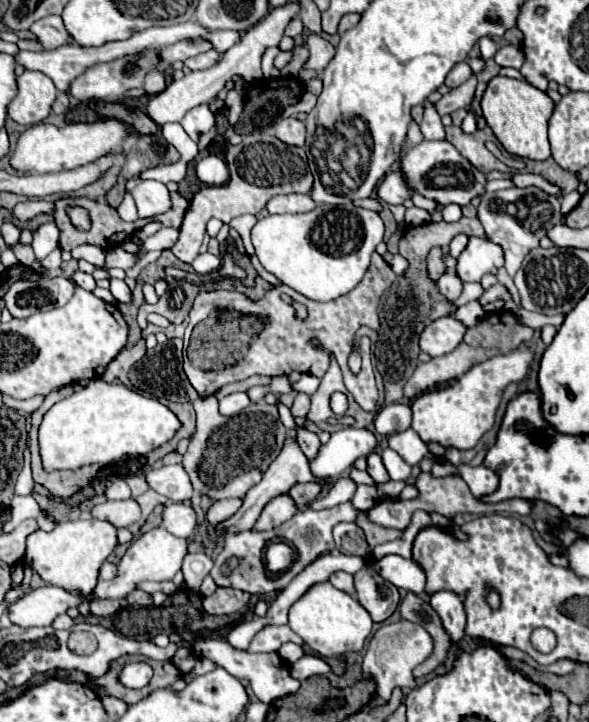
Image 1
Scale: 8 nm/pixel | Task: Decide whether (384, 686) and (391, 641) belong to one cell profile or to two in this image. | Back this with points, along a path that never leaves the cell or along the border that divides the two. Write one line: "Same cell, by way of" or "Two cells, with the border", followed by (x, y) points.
Same cell, by way of (385, 683)

